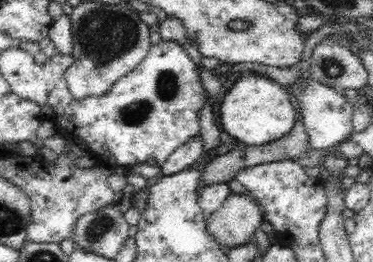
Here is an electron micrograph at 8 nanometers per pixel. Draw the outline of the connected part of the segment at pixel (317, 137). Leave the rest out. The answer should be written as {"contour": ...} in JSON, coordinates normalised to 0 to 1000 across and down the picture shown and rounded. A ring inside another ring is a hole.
{"contour":[[[823,290],[804,302],[799,321],[788,321],[783,340],[818,450],[815,473],[834,569],[861,580],[861,573],[893,565],[893,557],[903,557],[938,527],[946,508],[941,454],[946,385],[920,370],[914,344],[882,336]]]}

